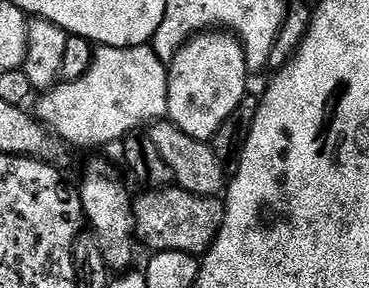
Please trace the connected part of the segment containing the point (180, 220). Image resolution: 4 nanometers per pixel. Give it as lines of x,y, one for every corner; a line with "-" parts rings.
168,184
151,188
133,202
135,232
138,241
148,246
148,251
185,252
202,256
217,240
221,224
227,215
224,203
218,197
206,198
185,192
179,186

